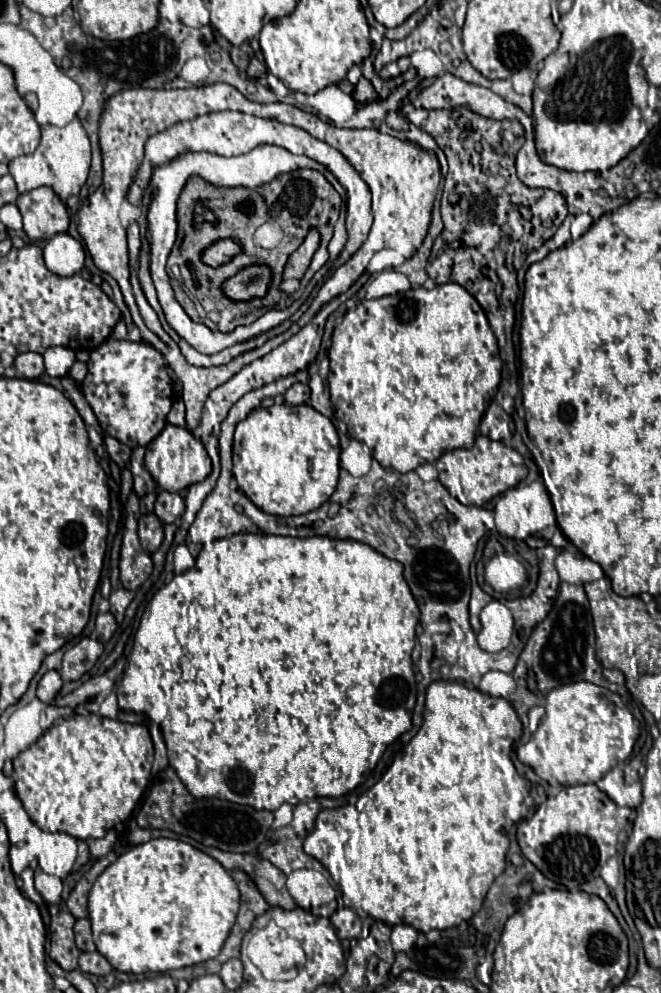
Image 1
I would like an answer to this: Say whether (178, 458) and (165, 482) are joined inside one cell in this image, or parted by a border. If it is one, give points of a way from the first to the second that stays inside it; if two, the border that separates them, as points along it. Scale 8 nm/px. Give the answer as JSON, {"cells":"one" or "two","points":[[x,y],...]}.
{"cells":"one","points":[[174,471]]}

